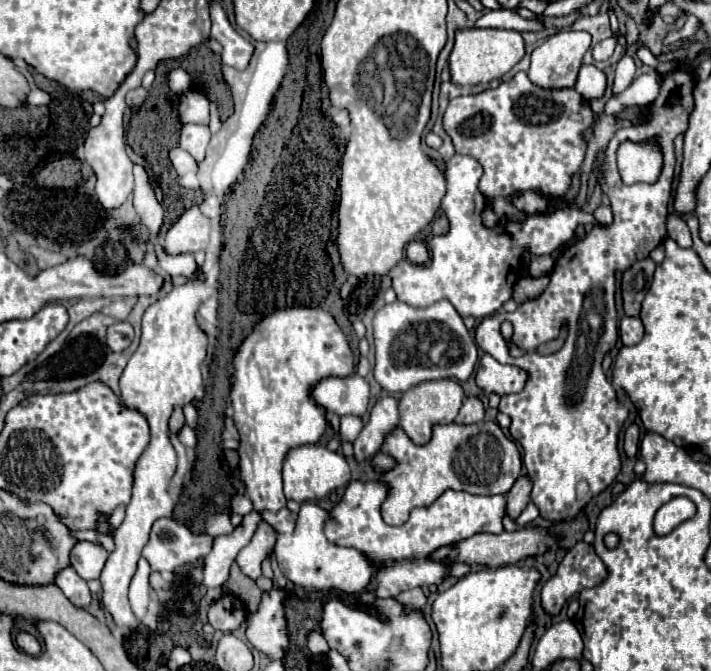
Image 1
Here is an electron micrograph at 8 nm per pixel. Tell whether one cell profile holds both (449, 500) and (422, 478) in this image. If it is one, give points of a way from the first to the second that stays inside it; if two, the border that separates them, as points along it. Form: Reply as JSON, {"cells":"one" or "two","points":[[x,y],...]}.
{"cells":"two","points":[[394,526],[406,523],[409,519],[409,514],[415,508],[431,505],[448,489],[467,491],[474,495],[504,495]]}

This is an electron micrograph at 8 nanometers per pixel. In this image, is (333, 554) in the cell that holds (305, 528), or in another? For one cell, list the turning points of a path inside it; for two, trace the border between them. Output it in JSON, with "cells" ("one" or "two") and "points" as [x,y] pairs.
{"cells":"one","points":[[318,555]]}

